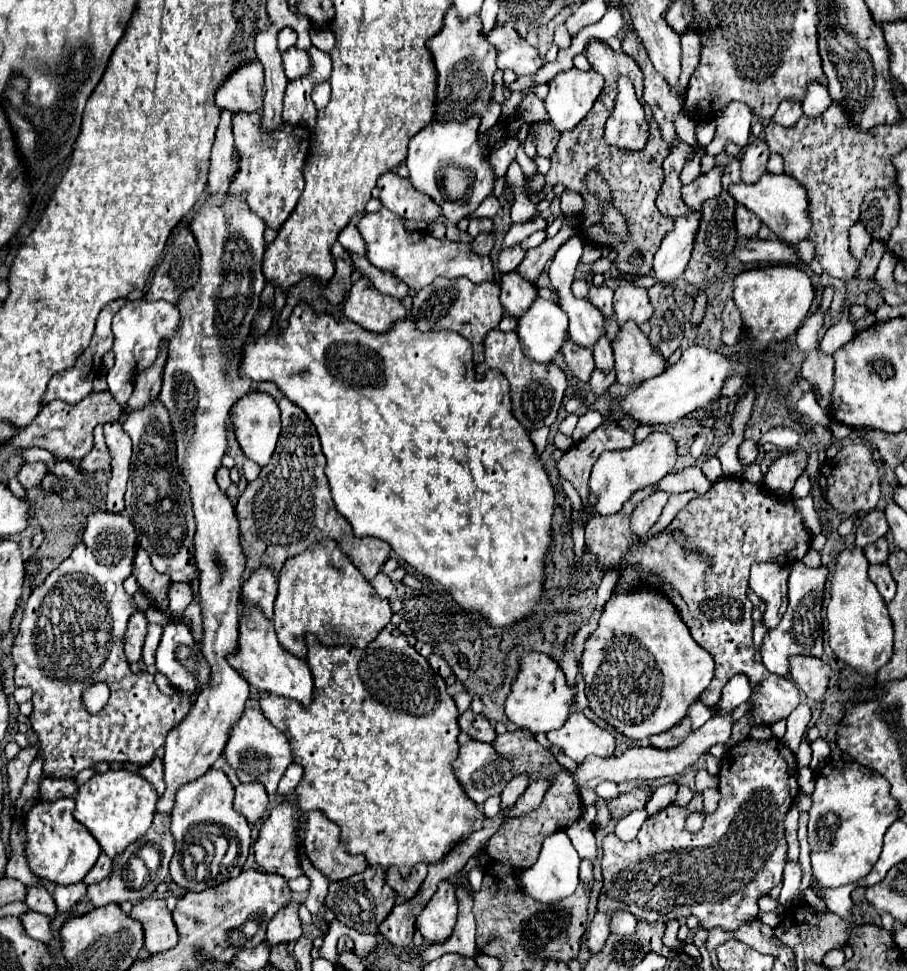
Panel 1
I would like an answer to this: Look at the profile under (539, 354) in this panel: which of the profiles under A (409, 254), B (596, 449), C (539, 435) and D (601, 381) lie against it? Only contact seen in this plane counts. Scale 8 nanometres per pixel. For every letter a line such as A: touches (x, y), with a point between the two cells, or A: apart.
A: apart
B: apart
C: apart
D: apart

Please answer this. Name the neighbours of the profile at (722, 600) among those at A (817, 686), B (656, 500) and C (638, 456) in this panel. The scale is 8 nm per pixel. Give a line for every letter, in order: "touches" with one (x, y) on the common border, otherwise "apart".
A: touches (796, 686)
B: touches (629, 524)
C: touches (609, 514)

